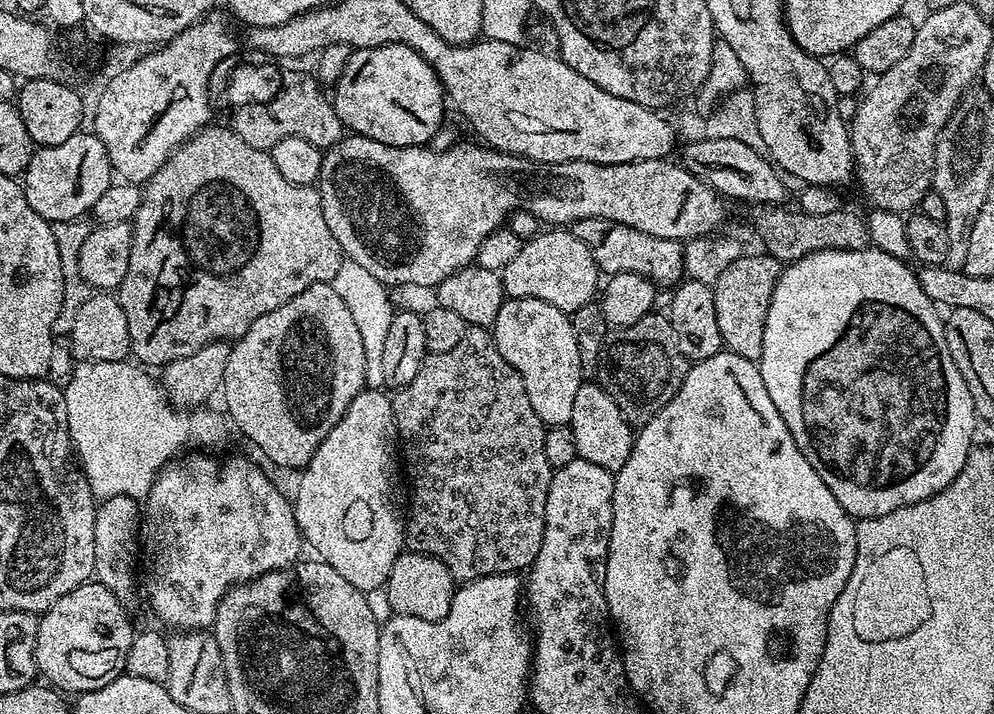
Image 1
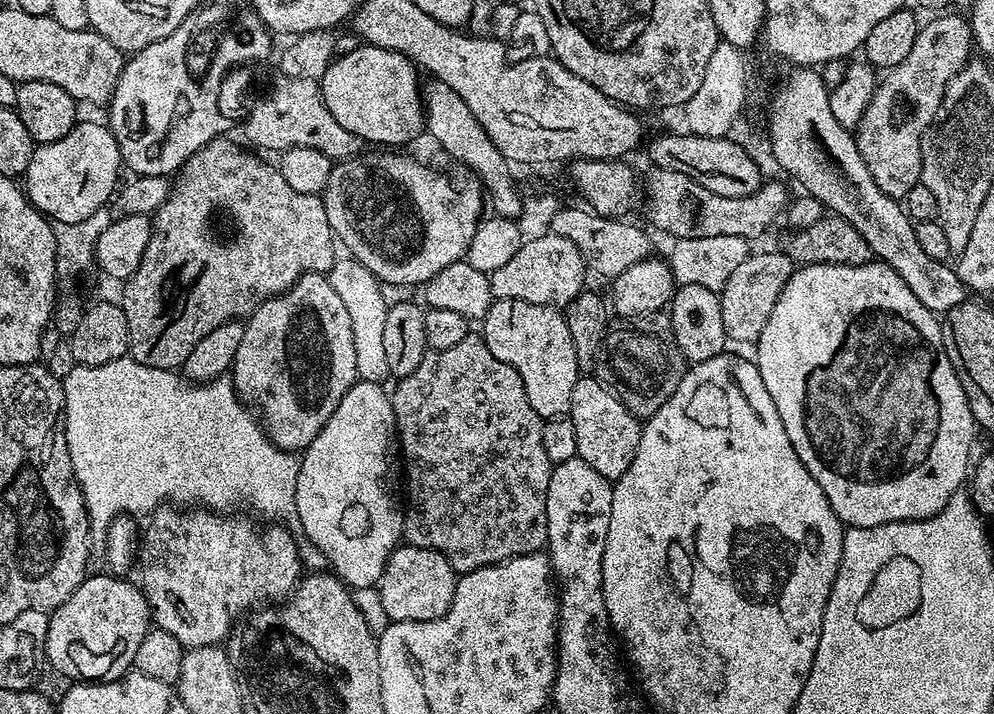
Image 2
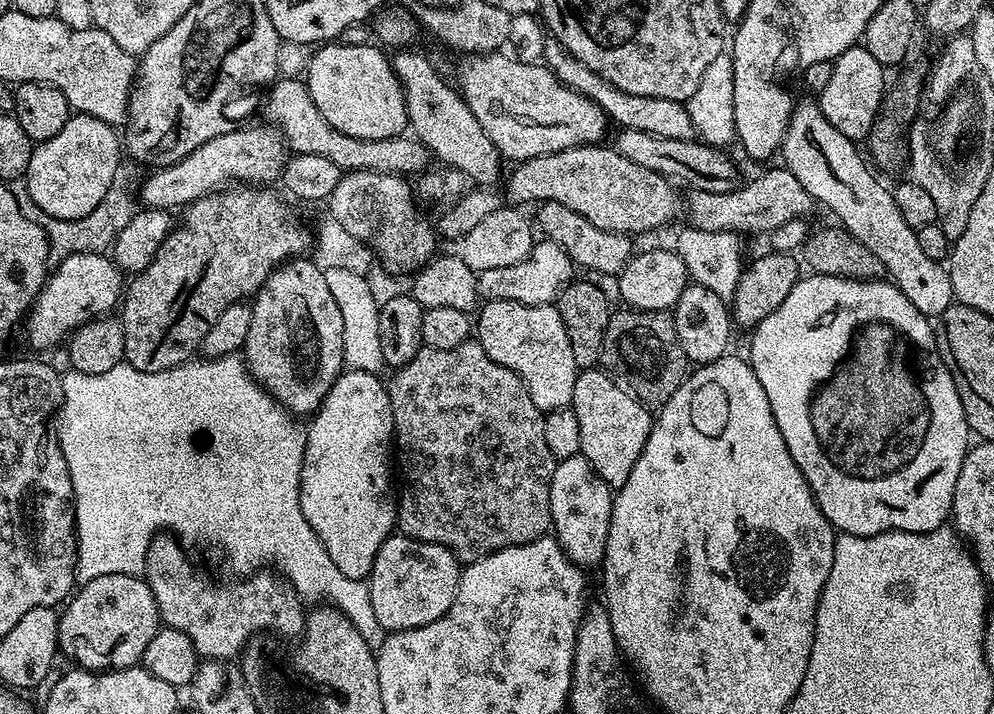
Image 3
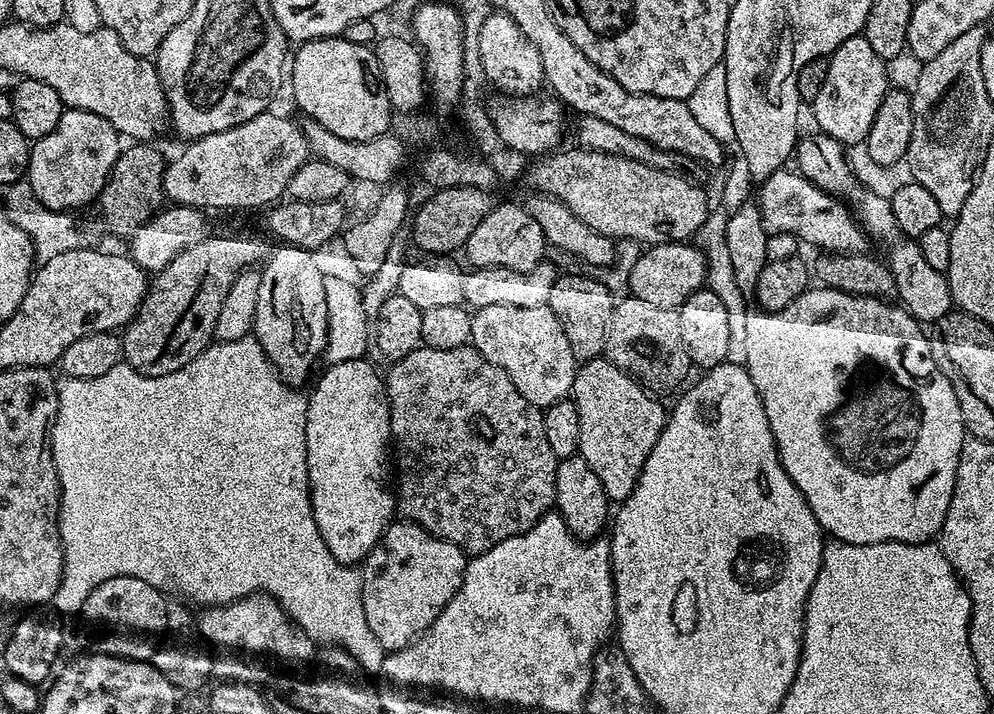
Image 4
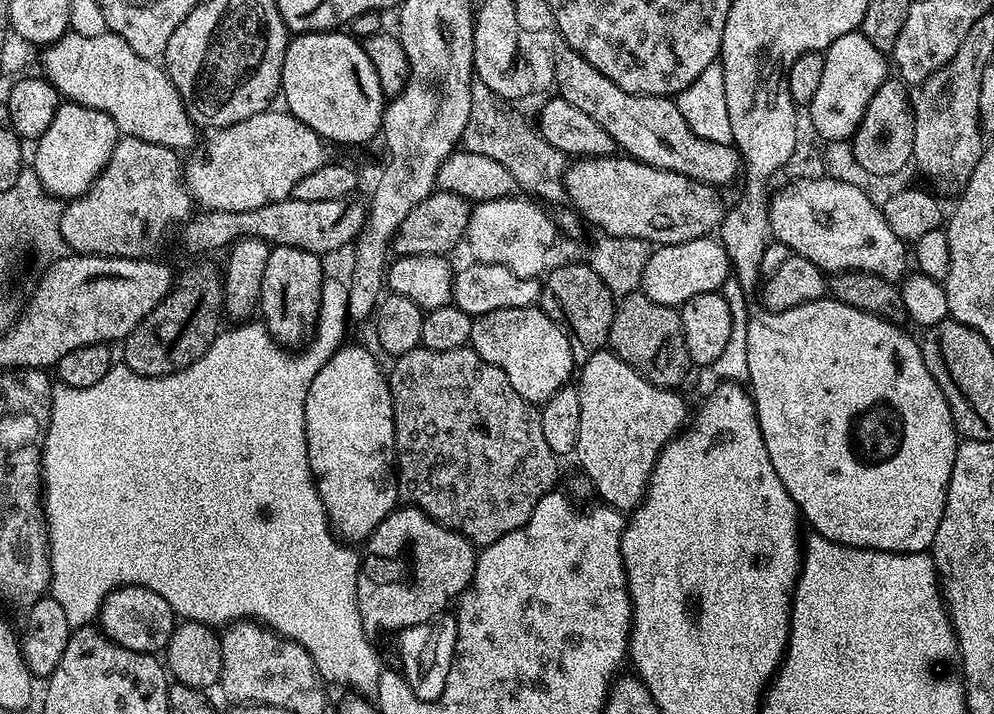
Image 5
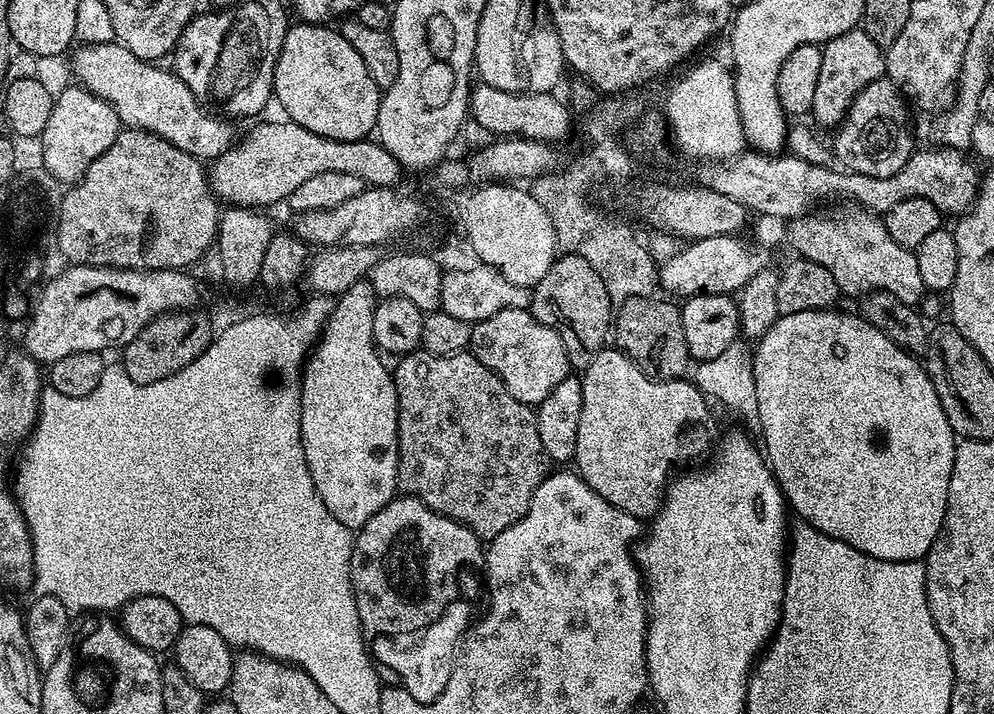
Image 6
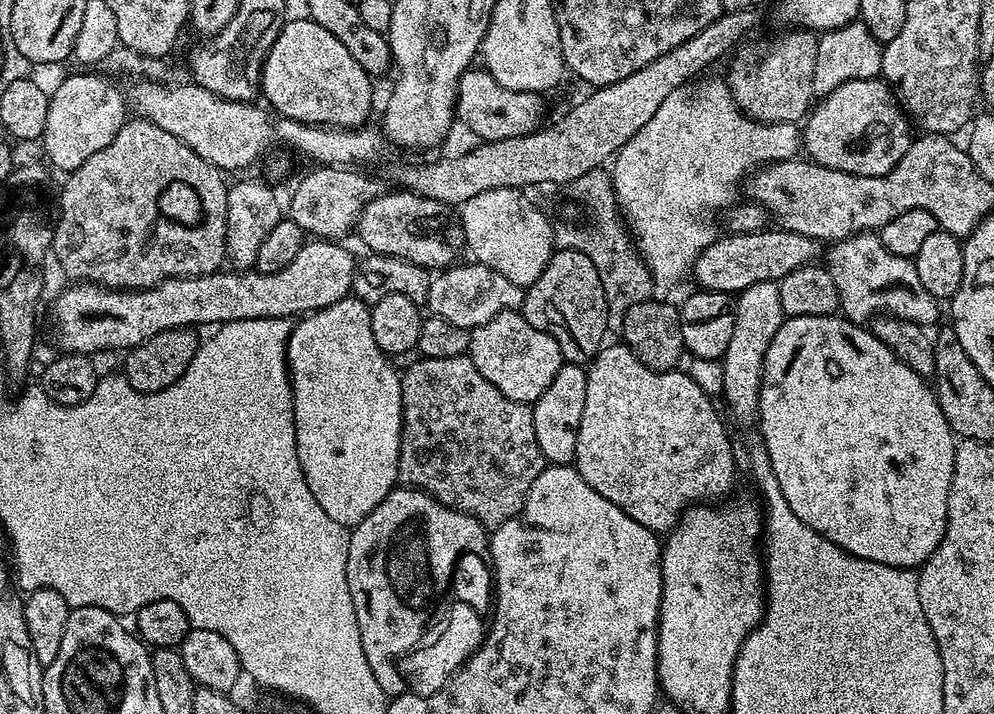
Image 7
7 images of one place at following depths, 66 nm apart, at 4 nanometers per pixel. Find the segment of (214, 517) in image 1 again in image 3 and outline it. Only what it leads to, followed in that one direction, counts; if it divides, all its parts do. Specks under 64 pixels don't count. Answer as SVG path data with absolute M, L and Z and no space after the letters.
M157 534L150 542L143 579L148 581L150 590L158 602L160 619L174 630L182 630L194 642L197 653L212 662L228 662L239 657L249 640L261 634L279 634L281 637L299 637L304 630L306 608L300 595L292 589L292 585L283 576L272 570L261 570L247 578L237 579L229 588L219 588L212 580L207 580L194 565L188 561L189 553L183 544L172 534Z

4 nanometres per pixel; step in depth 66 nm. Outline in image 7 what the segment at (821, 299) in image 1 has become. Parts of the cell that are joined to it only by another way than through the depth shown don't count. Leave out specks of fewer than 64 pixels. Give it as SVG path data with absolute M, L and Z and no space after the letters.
M840 314L787 317L778 334L774 334L770 350L766 350L760 383L758 429L765 440L766 450L769 451L774 478L778 478L778 486L782 486L782 498L790 506L790 510L794 510L794 514L798 514L798 518L802 518L806 526L818 530L820 536L825 536L842 550L870 562L916 570L928 561L930 554L934 554L934 550L942 542L948 521L948 495L954 474L957 437L946 422L946 414L942 414L942 406L933 385L925 377L910 370L910 366L898 359L867 327L845 320Z

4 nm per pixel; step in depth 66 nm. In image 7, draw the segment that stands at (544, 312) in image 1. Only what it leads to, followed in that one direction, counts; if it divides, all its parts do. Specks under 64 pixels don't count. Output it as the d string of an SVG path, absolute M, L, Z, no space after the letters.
M519 311L494 314L490 322L471 329L466 354L474 366L478 366L478 374L482 374L486 382L498 386L506 398L529 406L535 404L550 382L554 382L554 374L566 363L558 342L554 342L550 334L530 326Z

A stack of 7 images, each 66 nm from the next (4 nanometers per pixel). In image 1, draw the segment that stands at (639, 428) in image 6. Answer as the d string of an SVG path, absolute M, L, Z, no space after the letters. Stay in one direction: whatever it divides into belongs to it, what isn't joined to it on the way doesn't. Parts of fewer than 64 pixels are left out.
M585 382L581 384L577 396L574 398L574 414L570 425L574 434L574 446L579 459L586 462L594 462L594 466L602 466L607 472L617 473L626 466L626 458L632 453L632 441L634 439L633 425L614 406L614 398L606 394L599 383Z

